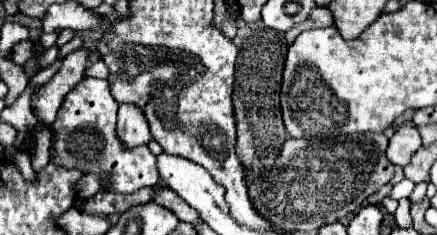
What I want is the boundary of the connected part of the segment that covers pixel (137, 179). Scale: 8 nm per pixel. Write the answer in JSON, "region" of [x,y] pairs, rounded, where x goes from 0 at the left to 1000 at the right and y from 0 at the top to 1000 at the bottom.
{"region":[[[192,332],[188,349],[178,349],[174,374],[156,391],[142,460],[133,468],[133,502],[119,528],[119,545],[128,553],[128,604],[119,638],[124,689],[142,698],[146,715],[183,715],[192,732],[220,740],[233,766],[238,809],[247,809],[238,774],[238,749],[247,732],[256,740],[252,809],[261,817],[297,826],[330,791],[357,791],[366,766],[357,664],[339,638],[339,621],[288,630],[275,613],[275,596],[261,579],[265,477],[270,443],[256,417],[243,340]]]}

